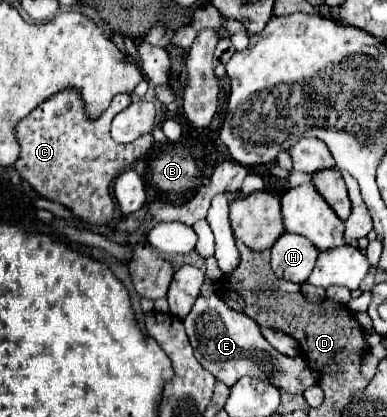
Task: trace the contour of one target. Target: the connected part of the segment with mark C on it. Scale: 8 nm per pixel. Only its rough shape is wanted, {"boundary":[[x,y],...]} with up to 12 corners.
{"boundary":[[74,92],[16,128],[16,170],[90,224],[118,212],[112,182],[144,158],[150,134],[116,144],[114,96],[94,122]]}

